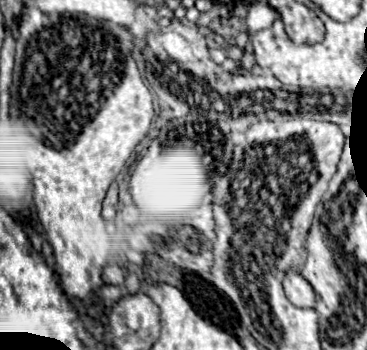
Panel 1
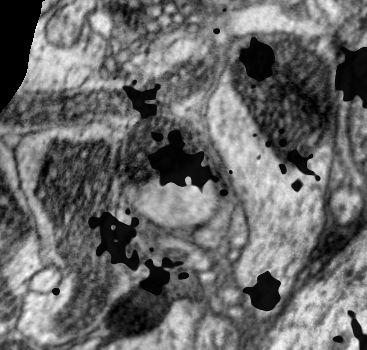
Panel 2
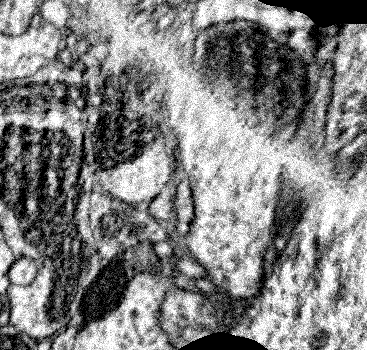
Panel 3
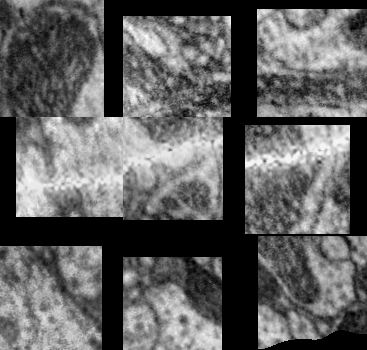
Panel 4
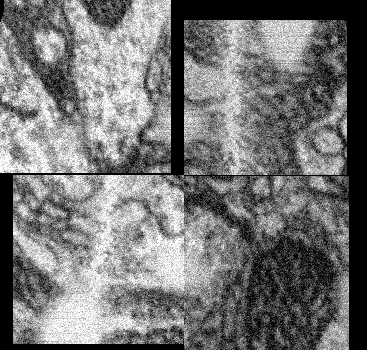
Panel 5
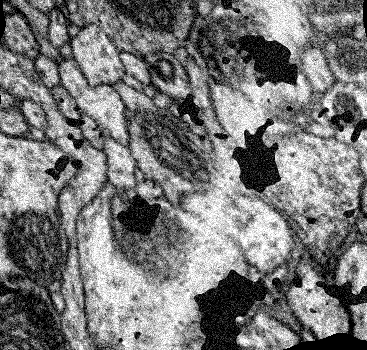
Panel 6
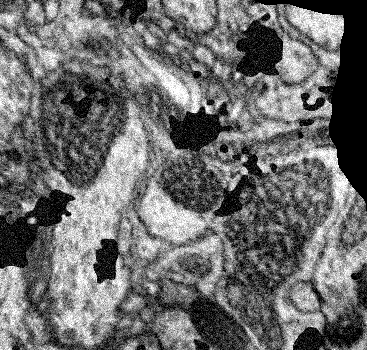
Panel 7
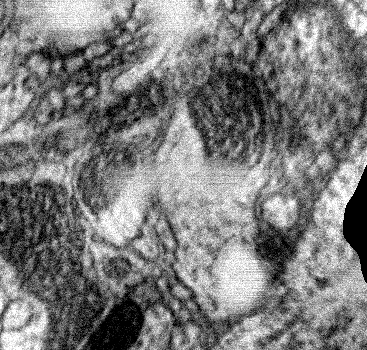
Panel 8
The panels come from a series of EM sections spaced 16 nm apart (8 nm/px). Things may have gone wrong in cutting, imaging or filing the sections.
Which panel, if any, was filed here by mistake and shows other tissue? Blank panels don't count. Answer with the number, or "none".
6

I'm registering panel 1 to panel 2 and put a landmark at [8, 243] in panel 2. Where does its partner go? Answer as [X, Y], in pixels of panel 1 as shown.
[340, 242]

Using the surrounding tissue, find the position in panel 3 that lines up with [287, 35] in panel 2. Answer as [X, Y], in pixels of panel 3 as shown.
[250, 22]

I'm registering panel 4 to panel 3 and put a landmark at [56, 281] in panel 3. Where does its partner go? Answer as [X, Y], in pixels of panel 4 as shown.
[302, 261]

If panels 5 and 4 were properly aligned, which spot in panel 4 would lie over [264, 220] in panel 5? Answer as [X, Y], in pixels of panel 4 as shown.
[20, 0]

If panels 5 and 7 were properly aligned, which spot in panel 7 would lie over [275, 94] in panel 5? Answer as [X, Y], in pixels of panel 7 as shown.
[256, 254]

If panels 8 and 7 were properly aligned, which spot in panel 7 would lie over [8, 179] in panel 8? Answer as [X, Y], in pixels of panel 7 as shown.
[297, 157]

